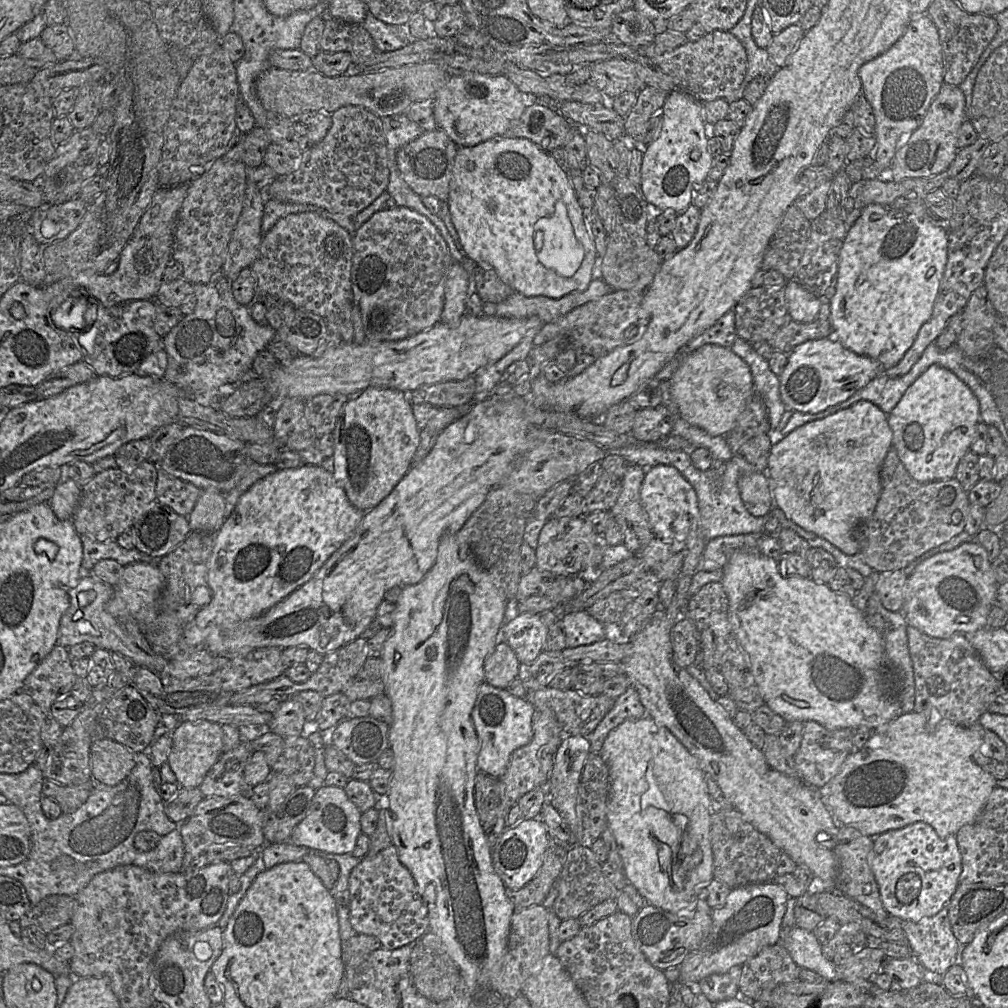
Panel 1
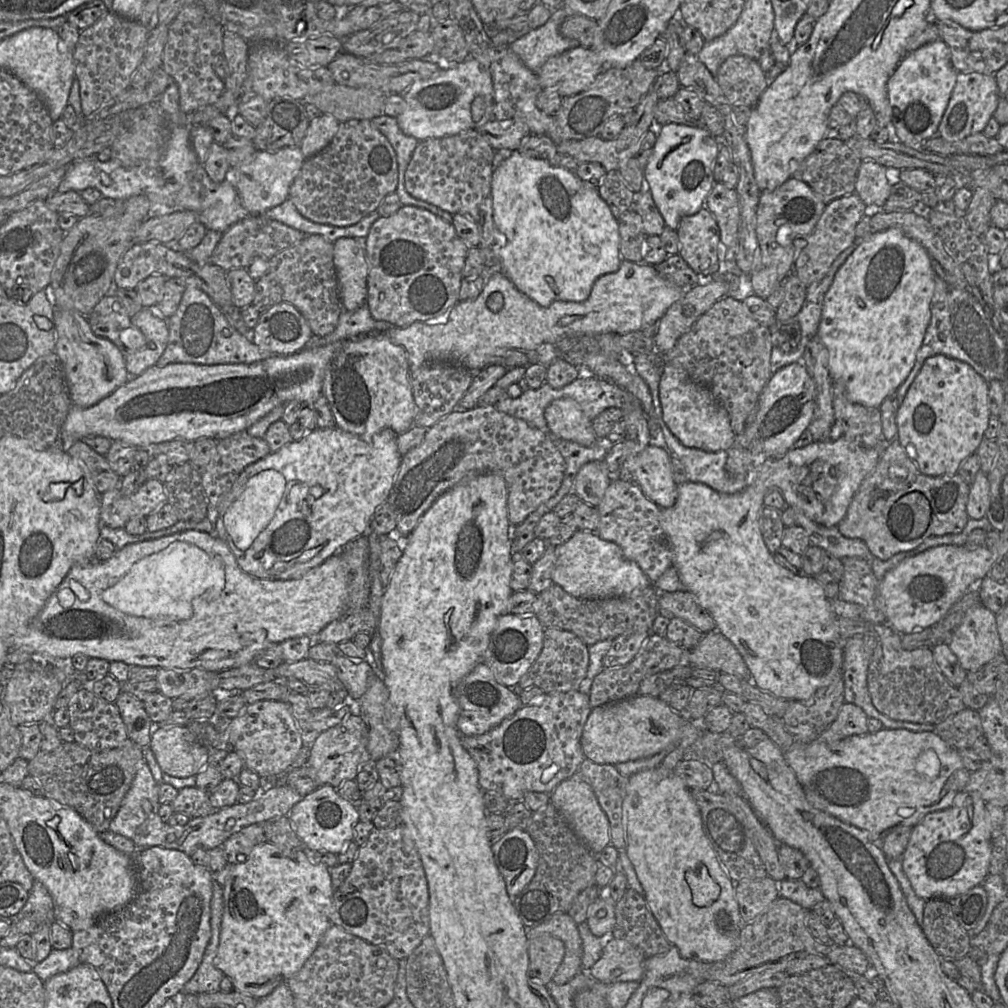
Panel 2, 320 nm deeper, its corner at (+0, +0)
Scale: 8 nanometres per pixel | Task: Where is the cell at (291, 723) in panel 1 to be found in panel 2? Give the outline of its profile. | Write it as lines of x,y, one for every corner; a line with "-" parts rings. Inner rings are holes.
261,700
247,704
224,730
224,741
244,761
245,768
263,775
284,775
303,746
302,731
288,706
280,700

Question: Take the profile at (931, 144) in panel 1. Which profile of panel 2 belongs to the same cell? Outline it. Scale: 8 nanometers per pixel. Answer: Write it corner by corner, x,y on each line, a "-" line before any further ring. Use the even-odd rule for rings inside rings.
958,72
956,84
948,106
938,126
939,137
948,142
956,142
968,136
983,132
988,121
997,109
1000,92
995,75
978,72

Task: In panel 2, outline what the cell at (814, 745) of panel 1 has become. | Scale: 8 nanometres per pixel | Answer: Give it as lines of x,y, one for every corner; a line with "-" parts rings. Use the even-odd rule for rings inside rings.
844,702
835,721
816,740
830,744
852,735
867,734
867,720
859,706

